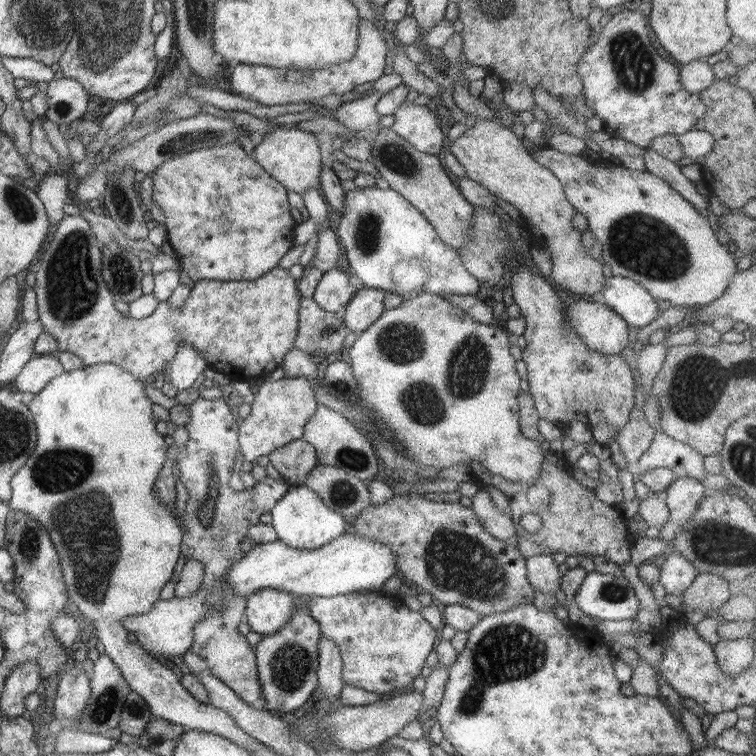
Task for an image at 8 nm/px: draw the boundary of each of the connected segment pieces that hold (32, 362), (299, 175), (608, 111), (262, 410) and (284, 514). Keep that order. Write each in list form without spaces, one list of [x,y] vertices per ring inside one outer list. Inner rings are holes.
[[[50,354],[31,356],[23,365],[13,384],[19,392],[31,392],[36,395],[50,380],[63,372],[59,361]]]
[[[289,124],[280,126],[262,135],[254,145],[252,157],[269,176],[282,184],[287,191],[299,194],[313,187],[320,186],[321,160],[318,140],[313,134],[297,129]]]
[[[629,10],[619,12],[603,26],[597,41],[587,48],[587,52],[576,62],[577,76],[582,82],[586,106],[593,111],[593,115],[601,118],[604,130],[615,138],[622,138],[642,149],[647,149],[655,137],[666,134],[679,136],[693,129],[706,110],[698,94],[684,90],[680,83],[680,69],[659,56],[649,42],[647,32],[647,22],[641,14]]]
[[[286,376],[276,381],[266,380],[253,395],[249,415],[238,420],[238,451],[243,461],[251,464],[282,445],[302,439],[303,428],[319,405],[313,397],[313,387],[305,377]]]
[[[304,485],[289,486],[285,495],[273,506],[268,514],[271,516],[270,524],[275,531],[276,540],[295,549],[319,548],[345,532],[345,518],[327,508],[319,499],[319,496]]]

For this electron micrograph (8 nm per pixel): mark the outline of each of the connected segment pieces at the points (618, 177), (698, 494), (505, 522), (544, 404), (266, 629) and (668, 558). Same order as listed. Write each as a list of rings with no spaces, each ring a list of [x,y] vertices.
[[[532,147],[530,155],[542,167],[549,169],[559,181],[571,207],[586,218],[588,230],[601,244],[599,259],[603,265],[609,266],[613,276],[637,282],[656,300],[667,300],[670,306],[687,306],[688,309],[707,306],[723,294],[736,272],[736,255],[729,253],[726,246],[717,241],[707,219],[661,178],[645,170],[626,169],[608,159],[587,162],[580,155],[560,153],[550,147]]]
[[[684,477],[676,479],[662,495],[668,509],[665,524],[658,529],[657,538],[672,541],[679,528],[693,517],[699,502],[704,497],[705,488],[695,479]]]
[[[478,489],[472,498],[472,510],[480,521],[481,526],[493,538],[503,541],[511,546],[515,539],[515,527],[510,520],[507,512],[501,512],[495,509],[490,496],[485,489]]]
[[[515,266],[509,286],[513,302],[525,319],[522,335],[526,345],[521,356],[526,366],[528,393],[538,418],[551,423],[587,420],[589,428],[611,424],[612,432],[619,433],[629,418],[629,410],[639,401],[633,372],[623,357],[593,351],[577,335],[563,333],[563,303],[544,276],[531,272],[529,266]]]
[[[261,588],[246,596],[244,618],[251,631],[269,635],[289,621],[292,611],[295,611],[295,606],[291,594],[279,589]]]
[[[677,552],[661,554],[656,564],[660,573],[658,582],[666,594],[673,596],[683,596],[699,574],[698,570]]]

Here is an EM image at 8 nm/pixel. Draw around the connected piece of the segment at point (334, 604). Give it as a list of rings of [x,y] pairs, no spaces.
[[[353,591],[332,597],[310,596],[307,610],[319,626],[320,634],[331,640],[341,656],[341,680],[363,688],[373,694],[397,691],[412,684],[413,678],[421,672],[427,654],[434,650],[439,631],[434,629],[419,611],[409,610],[396,596],[387,596],[380,592]]]

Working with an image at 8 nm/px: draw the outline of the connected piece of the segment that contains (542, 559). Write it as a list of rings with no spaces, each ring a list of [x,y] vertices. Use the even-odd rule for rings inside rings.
[[[538,554],[525,559],[526,580],[532,589],[539,590],[543,594],[555,594],[560,587],[560,578],[557,564],[551,559],[551,555]]]

